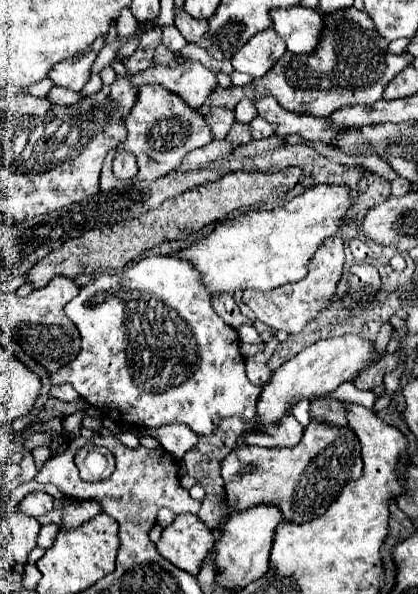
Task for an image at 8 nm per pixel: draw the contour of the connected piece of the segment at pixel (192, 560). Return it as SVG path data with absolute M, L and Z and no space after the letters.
M184 513L162 531L162 539L156 543L156 549L178 569L198 575L202 559L212 551L214 541L212 531L196 515Z

